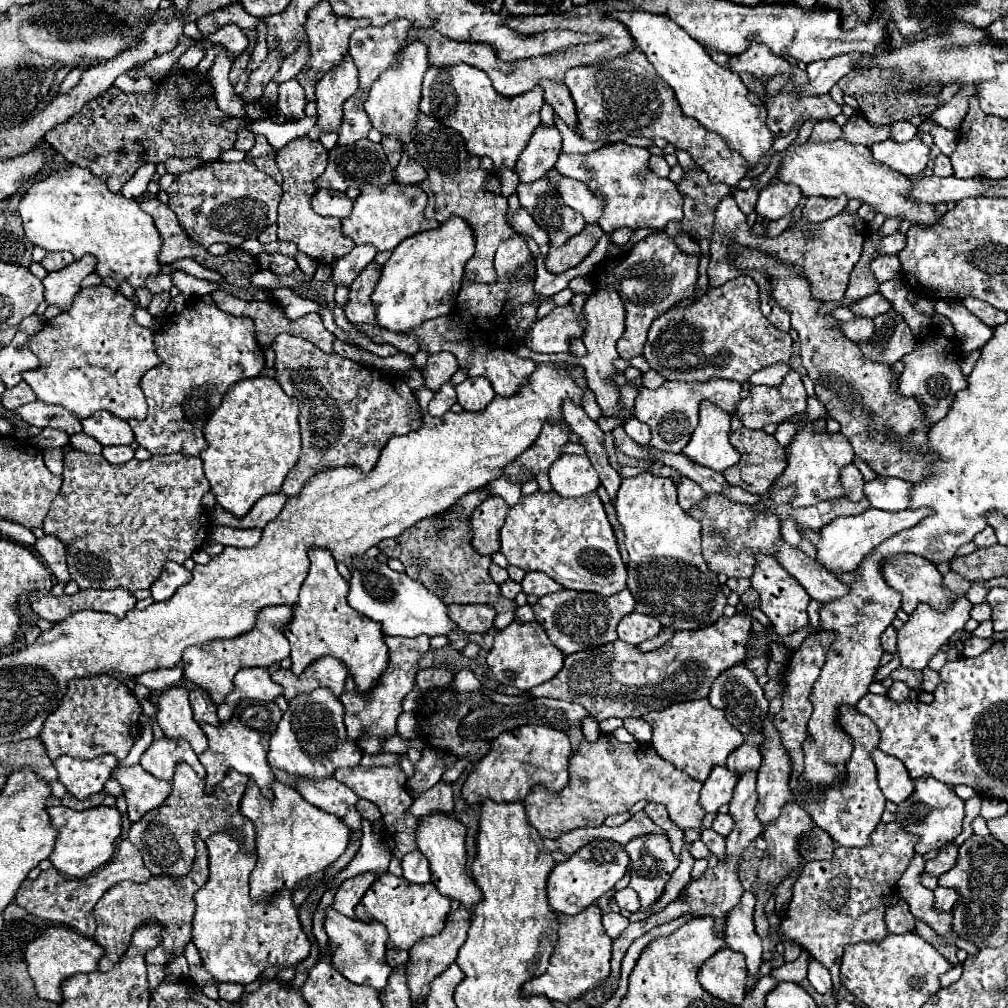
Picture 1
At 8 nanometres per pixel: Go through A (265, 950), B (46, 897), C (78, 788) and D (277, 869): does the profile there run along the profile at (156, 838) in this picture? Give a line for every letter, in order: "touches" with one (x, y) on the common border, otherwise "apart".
A: touches (239, 839)
B: touches (142, 856)
C: apart
D: touches (247, 817)

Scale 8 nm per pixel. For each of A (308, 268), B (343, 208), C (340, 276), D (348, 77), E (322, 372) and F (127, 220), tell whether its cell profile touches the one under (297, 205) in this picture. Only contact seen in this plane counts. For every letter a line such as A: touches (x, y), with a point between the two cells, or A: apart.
A: touches (309, 256)
B: touches (320, 214)
C: touches (343, 255)
D: touches (312, 138)
E: apart
F: apart

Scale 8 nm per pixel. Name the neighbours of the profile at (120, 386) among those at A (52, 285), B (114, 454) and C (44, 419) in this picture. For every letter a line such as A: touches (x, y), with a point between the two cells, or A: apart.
A: touches (72, 300)
B: apart
C: touches (61, 406)

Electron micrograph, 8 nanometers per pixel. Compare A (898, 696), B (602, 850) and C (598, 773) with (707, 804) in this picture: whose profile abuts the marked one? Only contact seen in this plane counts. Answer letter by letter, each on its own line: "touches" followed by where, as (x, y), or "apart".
A: apart
B: apart
C: touches (698, 800)

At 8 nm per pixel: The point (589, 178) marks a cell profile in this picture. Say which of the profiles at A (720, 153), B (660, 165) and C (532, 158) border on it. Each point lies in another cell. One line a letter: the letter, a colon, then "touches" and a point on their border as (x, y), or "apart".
A: touches (616, 142)
B: touches (653, 170)
C: touches (556, 160)

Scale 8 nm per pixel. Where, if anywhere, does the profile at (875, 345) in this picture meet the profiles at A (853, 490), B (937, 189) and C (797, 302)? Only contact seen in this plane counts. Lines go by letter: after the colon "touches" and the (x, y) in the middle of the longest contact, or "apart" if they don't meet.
A: apart
B: apart
C: touches (868, 358)

